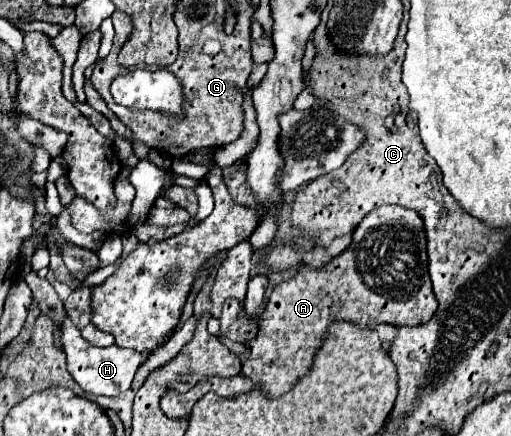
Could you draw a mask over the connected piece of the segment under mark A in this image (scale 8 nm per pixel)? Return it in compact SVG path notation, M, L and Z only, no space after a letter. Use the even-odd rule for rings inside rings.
M380 206L372 210L358 224L358 228L352 234L352 244L340 256L336 256L328 266L320 270L302 268L290 280L280 282L272 290L268 306L262 316L262 328L256 340L250 342L252 352L250 358L242 364L240 374L250 378L254 386L260 386L266 398L280 398L310 372L312 360L320 350L332 320L346 320L360 328L372 328L372 330L376 330L378 324L420 326L434 316L436 308L438 300L432 292L428 276L426 234L422 216L414 210L406 210L400 206Z

